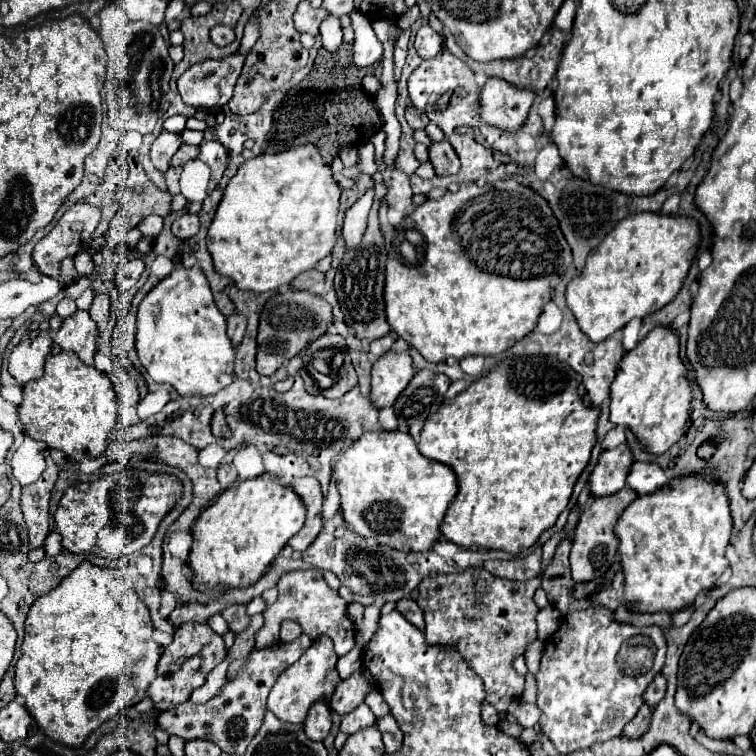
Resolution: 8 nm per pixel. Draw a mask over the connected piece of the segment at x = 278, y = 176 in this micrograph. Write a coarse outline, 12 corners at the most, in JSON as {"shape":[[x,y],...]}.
{"shape":[[314,144],[246,160],[206,240],[240,290],[330,254],[340,188]]}

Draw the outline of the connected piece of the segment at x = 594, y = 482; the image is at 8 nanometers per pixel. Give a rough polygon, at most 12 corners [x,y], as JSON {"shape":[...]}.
{"shape":[[626,444],[600,454],[590,474],[594,498],[626,486],[632,454]]}

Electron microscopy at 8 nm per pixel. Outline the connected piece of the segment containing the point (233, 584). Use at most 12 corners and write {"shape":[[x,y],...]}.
{"shape":[[258,476],[192,526],[196,590],[248,588],[304,524],[292,488]]}

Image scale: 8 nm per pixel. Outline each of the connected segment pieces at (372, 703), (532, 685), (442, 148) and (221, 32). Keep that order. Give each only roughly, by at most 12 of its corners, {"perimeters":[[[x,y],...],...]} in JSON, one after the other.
{"perimeters":[[[376,688],[366,694],[364,704],[376,718],[388,714],[388,706]],[[526,674],[522,702],[536,704],[534,674]],[[448,140],[428,148],[438,176],[460,170],[460,160]],[[214,26],[210,38],[214,44],[226,46],[234,40],[230,26]]]}

